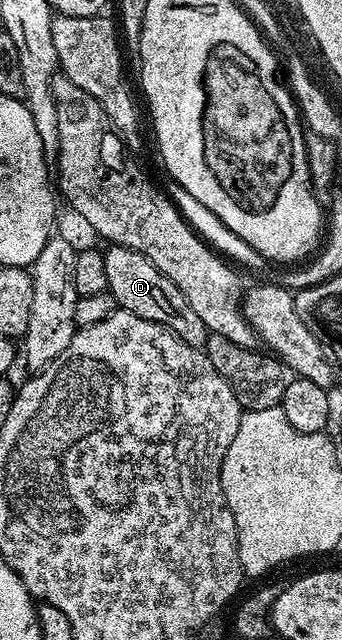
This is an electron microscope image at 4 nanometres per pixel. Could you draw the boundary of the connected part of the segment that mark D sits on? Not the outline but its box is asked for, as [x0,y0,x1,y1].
[104,245,210,347]

